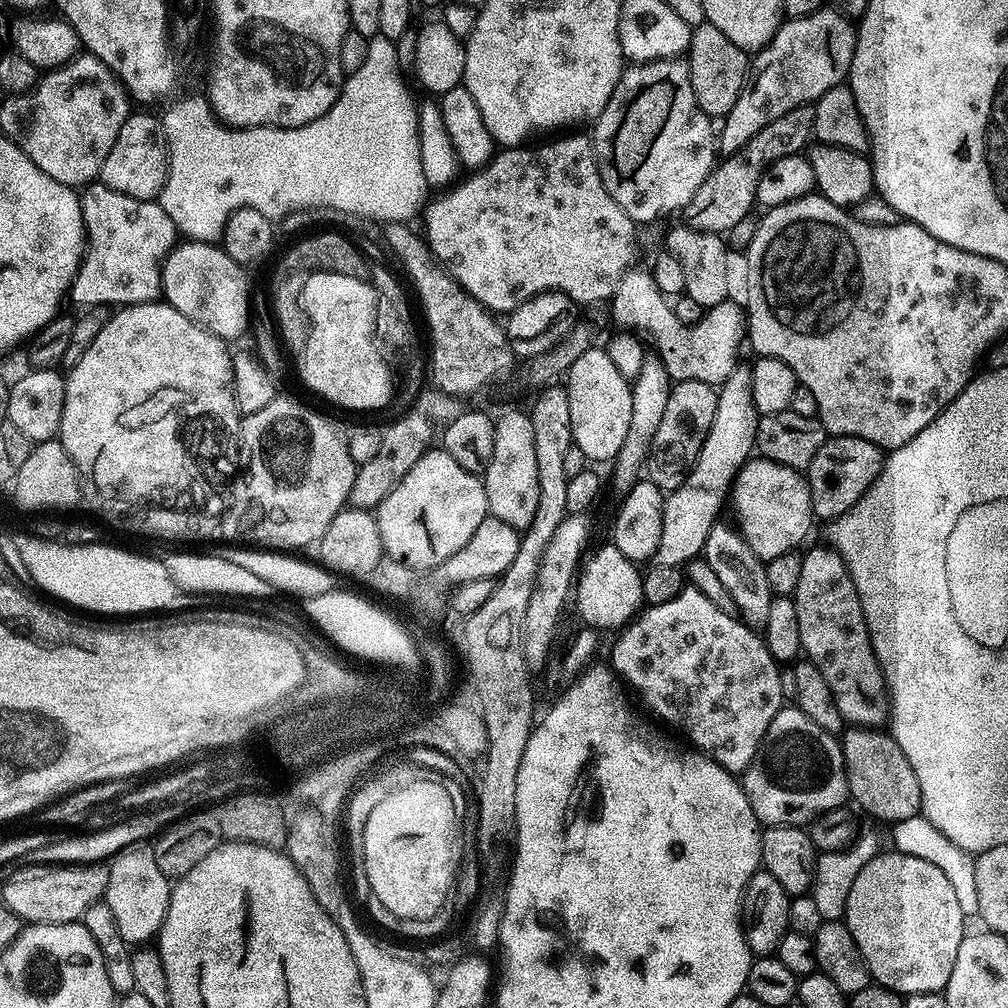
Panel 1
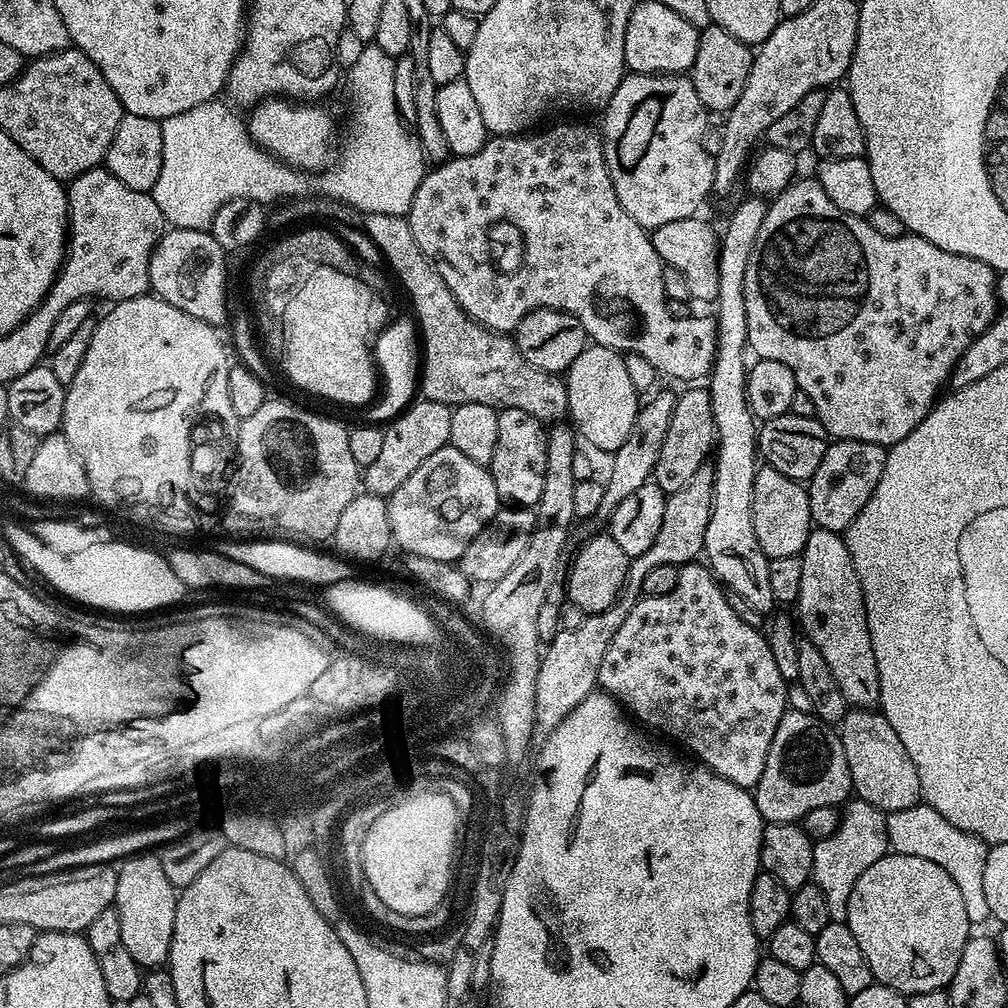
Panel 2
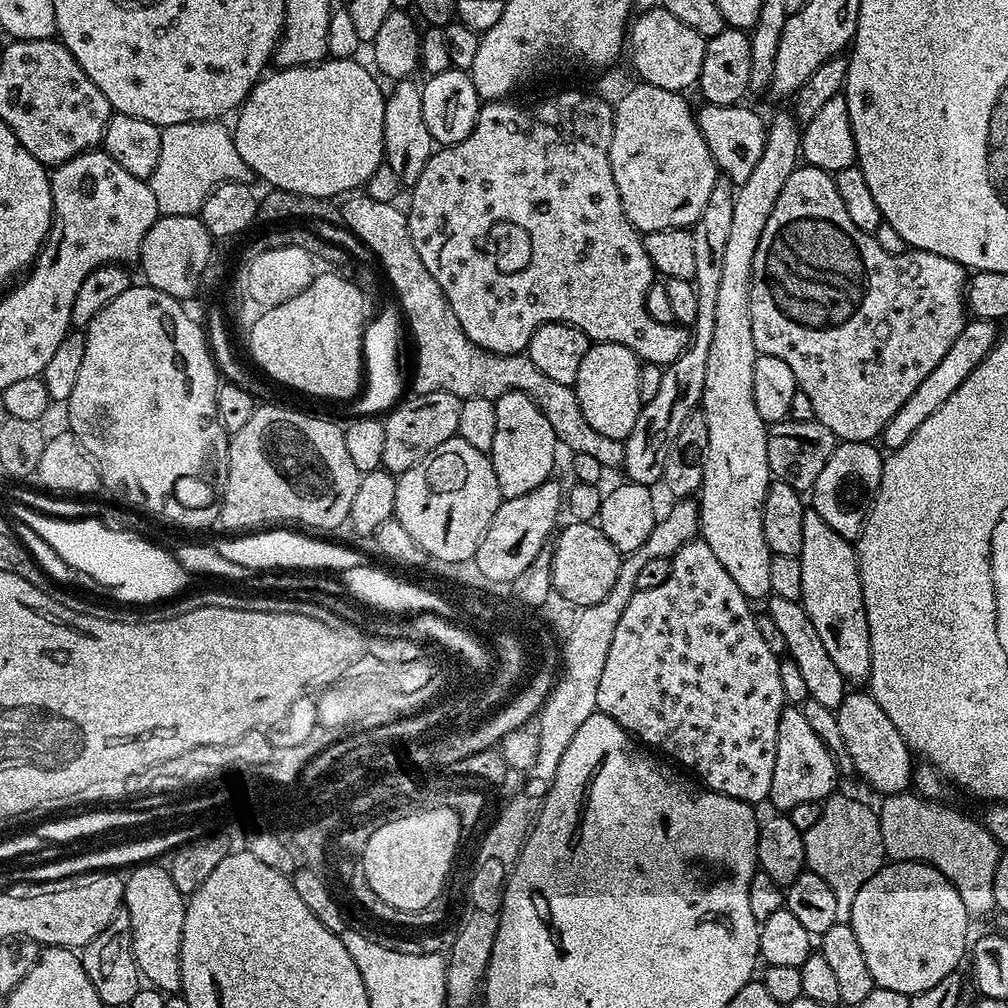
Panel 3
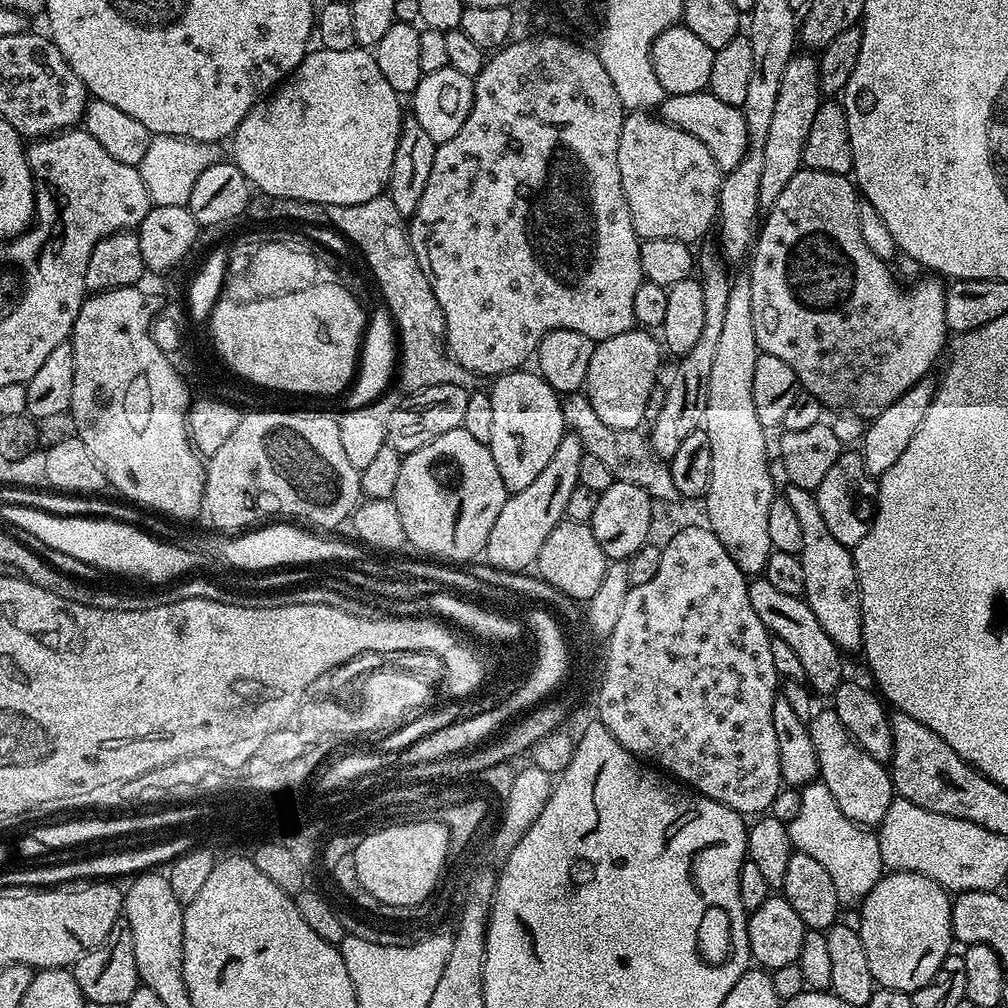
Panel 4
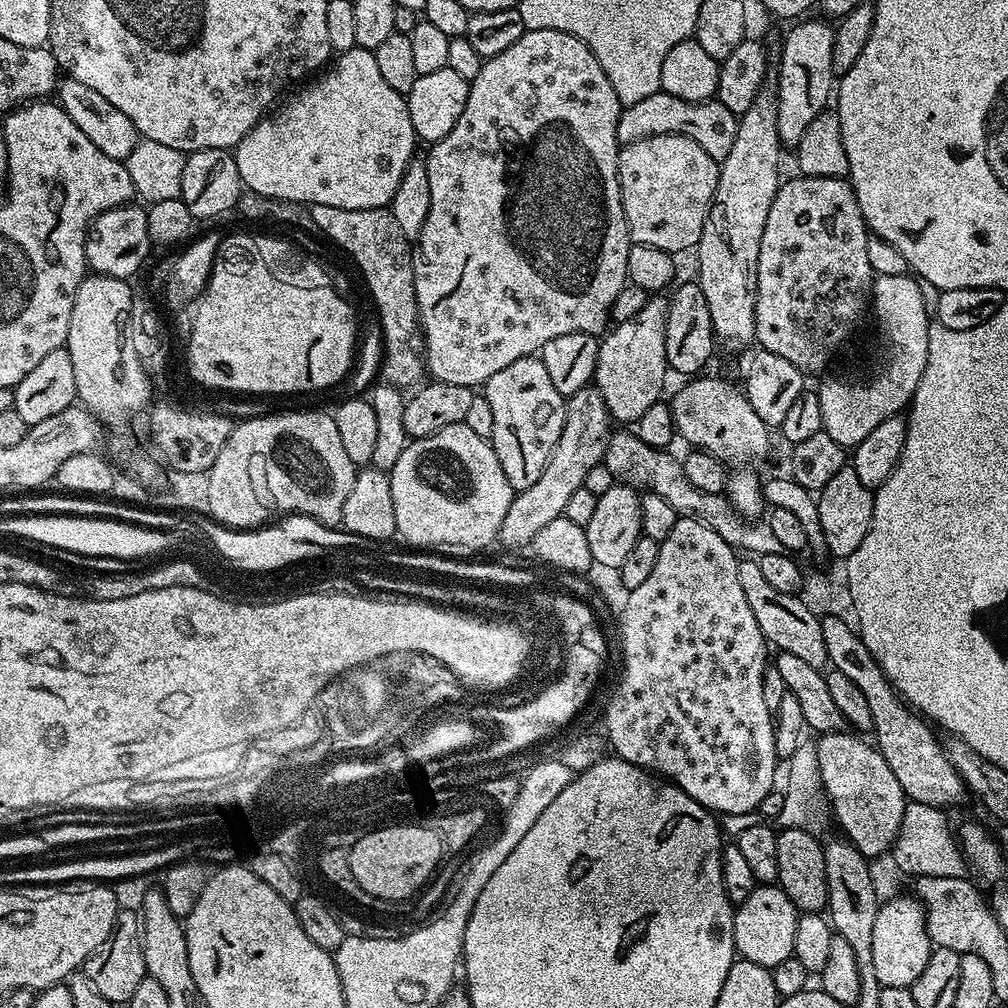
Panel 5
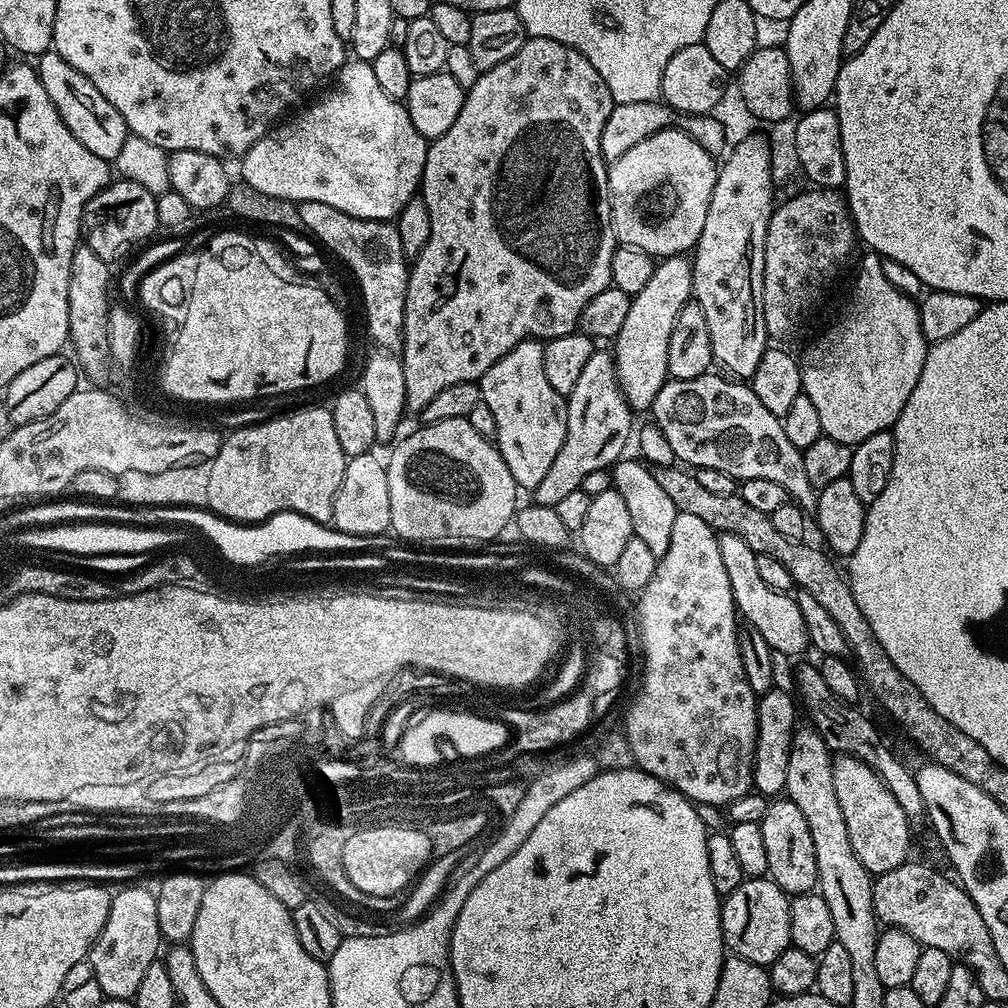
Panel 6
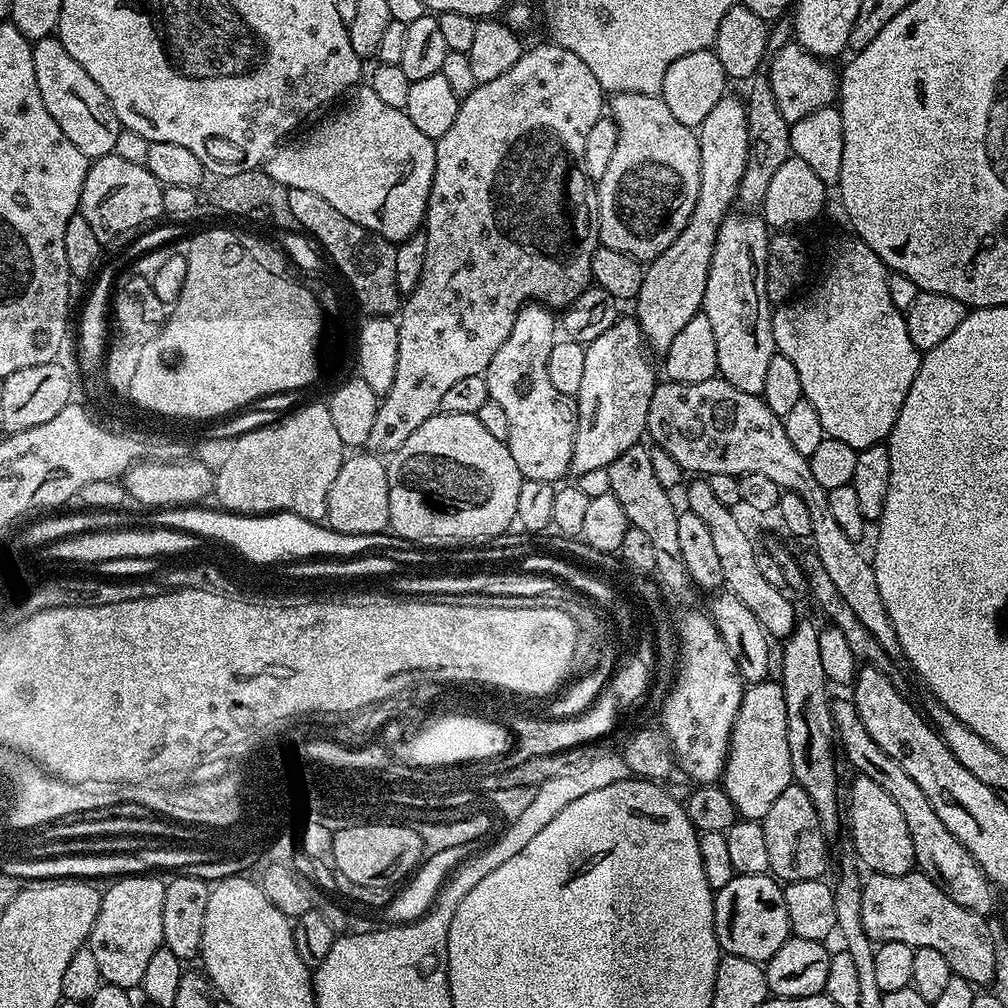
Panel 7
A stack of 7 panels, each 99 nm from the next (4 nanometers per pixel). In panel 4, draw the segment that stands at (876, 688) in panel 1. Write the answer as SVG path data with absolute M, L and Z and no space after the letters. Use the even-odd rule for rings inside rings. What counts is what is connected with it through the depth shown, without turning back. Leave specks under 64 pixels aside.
M789 487L787 491L786 499L794 509L802 529L802 550L798 555L802 570L806 573L806 590L803 597L807 600L810 610L814 610L814 618L818 618L822 630L830 634L832 641L840 647L841 653L859 653L864 647L862 606L852 549L842 546L842 542L838 542L838 538L830 534L826 521L818 510L815 492L794 487Z

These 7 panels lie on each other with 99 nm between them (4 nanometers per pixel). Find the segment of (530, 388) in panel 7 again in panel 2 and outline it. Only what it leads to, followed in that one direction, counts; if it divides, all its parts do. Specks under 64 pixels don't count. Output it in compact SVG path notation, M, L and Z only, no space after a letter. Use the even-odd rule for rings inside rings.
M502 408L498 411L498 446L494 446L494 458L490 471L501 501L508 506L534 506L542 498L544 471L546 470L545 425L526 410Z

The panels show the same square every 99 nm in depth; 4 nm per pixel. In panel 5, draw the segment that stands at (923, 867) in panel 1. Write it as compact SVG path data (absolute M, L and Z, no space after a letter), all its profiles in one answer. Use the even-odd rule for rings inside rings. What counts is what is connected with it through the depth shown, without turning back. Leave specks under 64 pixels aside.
M911 895L908 896L885 899L878 910L878 918L874 918L874 970L878 974L878 982L885 988L911 988L918 974L926 970L926 962L930 962L934 947L928 937L924 905Z

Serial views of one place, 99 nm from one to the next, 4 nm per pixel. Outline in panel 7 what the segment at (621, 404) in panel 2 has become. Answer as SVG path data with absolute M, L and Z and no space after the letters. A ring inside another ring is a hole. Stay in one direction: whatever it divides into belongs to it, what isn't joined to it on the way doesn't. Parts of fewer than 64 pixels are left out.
M725 94L718 106L706 114L706 122L702 122L698 129L700 186L694 214L690 214L686 230L682 230L682 234L678 234L678 238L674 238L674 242L645 267L642 290L638 290L634 301L634 319L640 323L645 345L653 353L667 352L682 326L703 309L712 247L725 216L738 200L736 191L748 161L748 119L744 100L732 95Z

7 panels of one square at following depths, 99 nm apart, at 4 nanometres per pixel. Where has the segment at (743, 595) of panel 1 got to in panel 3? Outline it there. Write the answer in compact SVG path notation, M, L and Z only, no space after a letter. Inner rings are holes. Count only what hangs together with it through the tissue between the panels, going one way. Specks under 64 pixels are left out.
M791 111L780 112L766 124L766 150L762 150L762 158L758 166L750 173L750 178L736 188L734 198L734 214L730 221L730 231L724 247L722 277L718 285L718 299L714 313L714 339L710 342L710 355L706 357L706 378L704 393L700 399L702 415L706 418L708 445L704 459L704 477L698 493L700 505L699 535L714 550L714 558L726 566L726 574L734 578L738 590L747 596L749 601L767 601L772 595L770 586L770 562L773 553L768 550L768 543L762 530L762 512L768 493L768 485L774 477L770 470L770 462L766 458L766 442L769 425L765 424L762 414L758 414L758 406L754 406L754 362L757 358L754 346L754 330L750 330L750 286L754 270L754 254L758 251L758 242L762 242L762 230L766 230L766 222L770 218L770 210L774 210L774 202L778 202L778 194L782 194L782 186L786 186L786 178L798 167L800 155L801 125Z

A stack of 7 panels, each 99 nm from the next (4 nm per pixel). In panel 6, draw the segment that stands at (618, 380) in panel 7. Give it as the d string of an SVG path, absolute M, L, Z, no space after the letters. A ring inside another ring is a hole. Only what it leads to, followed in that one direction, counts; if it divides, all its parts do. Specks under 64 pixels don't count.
M593 351L590 362L582 369L574 390L567 396L566 442L554 457L550 470L534 490L535 503L556 505L582 486L582 478L593 470L611 469L625 455L624 447L634 436L633 408L624 397L616 377L616 362L611 351Z

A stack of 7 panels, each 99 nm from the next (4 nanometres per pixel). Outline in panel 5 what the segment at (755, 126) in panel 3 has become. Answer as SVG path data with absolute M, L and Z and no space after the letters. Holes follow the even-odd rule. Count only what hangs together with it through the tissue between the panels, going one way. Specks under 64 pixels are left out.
M659 91L621 107L616 137L623 146L655 136L685 136L690 138L690 142L698 142L698 146L702 146L702 150L706 150L710 158L719 162L734 147L734 134L738 134L737 119L733 112L726 110L726 106L722 106L722 102L715 98L690 102L674 98L674 94L669 92Z

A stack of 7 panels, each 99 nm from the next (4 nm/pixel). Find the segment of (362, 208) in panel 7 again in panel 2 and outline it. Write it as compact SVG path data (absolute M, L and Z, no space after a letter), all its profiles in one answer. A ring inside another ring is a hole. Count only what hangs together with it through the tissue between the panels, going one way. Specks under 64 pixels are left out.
M291 98L262 100L246 116L248 133L265 152L276 159L305 173L315 173L329 163L333 155L332 139L336 136L336 124L332 121L331 114L320 106L316 102L297 102Z

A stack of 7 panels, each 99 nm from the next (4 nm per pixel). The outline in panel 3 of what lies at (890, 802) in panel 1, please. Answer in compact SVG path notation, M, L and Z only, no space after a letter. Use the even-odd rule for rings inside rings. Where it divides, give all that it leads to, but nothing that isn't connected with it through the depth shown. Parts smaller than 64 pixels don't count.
M849 691L842 702L834 709L839 733L845 742L845 757L852 759L856 772L881 797L893 796L899 792L909 791L913 783L914 753L908 747L907 740L902 738L898 726L886 718L886 710L878 706L872 693Z

